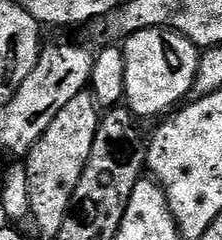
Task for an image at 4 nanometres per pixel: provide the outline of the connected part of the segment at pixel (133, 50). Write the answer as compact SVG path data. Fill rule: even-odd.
M146 29L126 38L121 48L126 65L125 105L136 118L155 117L163 112L166 114L194 90L201 50L185 35L175 33L172 29Z

